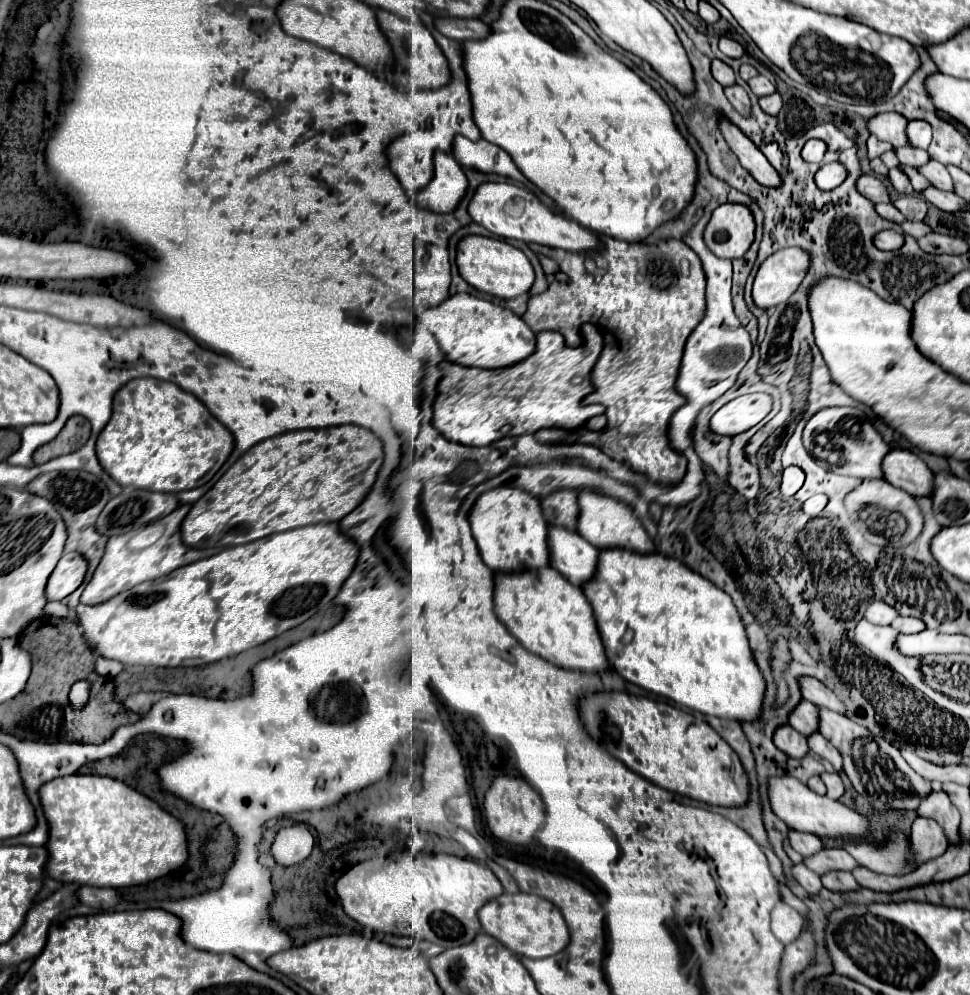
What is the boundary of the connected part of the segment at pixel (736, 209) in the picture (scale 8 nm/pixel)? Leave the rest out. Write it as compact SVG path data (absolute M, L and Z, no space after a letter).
M726 202L712 212L704 240L716 256L732 260L746 254L754 242L754 228L754 216L748 206Z

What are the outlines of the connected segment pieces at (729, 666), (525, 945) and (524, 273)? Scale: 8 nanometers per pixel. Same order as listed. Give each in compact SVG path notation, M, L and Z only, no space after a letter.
M628 550L600 552L596 576L582 590L594 608L608 660L624 680L702 714L736 722L760 720L766 692L764 674L754 660L742 618L724 590L674 558L662 554L640 556Z
M502 894L494 900L490 900L480 912L478 918L482 922L482 930L496 940L500 940L506 948L510 948L518 956L528 958L548 958L552 954L558 954L566 948L570 936L568 926L564 922L564 916L558 906L554 906L550 900L536 896L536 894Z
M488 236L462 238L458 244L456 264L458 264L460 276L470 286L502 300L512 300L512 298L518 298L520 294L528 294L534 284L534 270L526 254L498 238L488 238Z

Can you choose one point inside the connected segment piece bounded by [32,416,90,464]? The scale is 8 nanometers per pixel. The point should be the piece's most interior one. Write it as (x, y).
(77, 430)

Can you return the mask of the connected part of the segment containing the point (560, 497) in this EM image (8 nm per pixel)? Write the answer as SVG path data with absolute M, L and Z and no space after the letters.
M558 490L542 500L542 510L548 524L566 526L568 530L576 532L578 520L578 496L572 490Z

